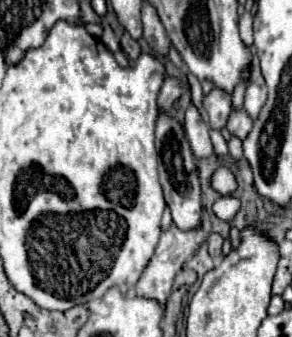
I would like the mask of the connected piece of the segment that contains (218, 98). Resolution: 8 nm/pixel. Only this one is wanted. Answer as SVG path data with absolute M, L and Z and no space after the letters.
M214 88L208 96L204 96L204 110L208 112L208 124L214 130L222 130L228 122L228 116L232 112L230 108L232 96Z

